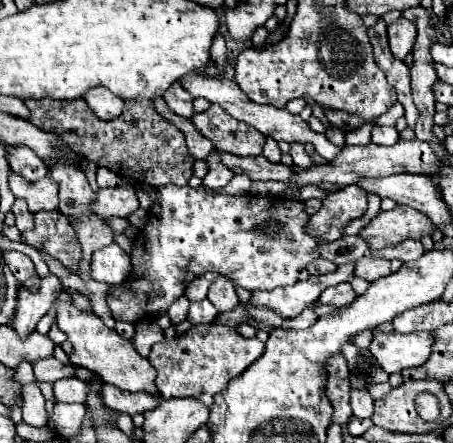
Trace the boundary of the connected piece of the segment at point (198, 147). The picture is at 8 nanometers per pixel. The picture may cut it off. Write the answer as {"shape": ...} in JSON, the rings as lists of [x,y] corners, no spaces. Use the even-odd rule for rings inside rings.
{"shape":[[[156,98],[156,110],[158,110],[166,120],[170,120],[172,124],[176,124],[176,126],[180,128],[186,137],[186,145],[188,152],[192,154],[192,158],[200,160],[200,158],[206,158],[208,152],[212,152],[212,142],[210,142],[208,138],[204,138],[188,118],[180,118],[180,116],[176,116],[174,112],[170,112],[168,106],[166,106],[166,102],[164,102],[162,98]]]}

